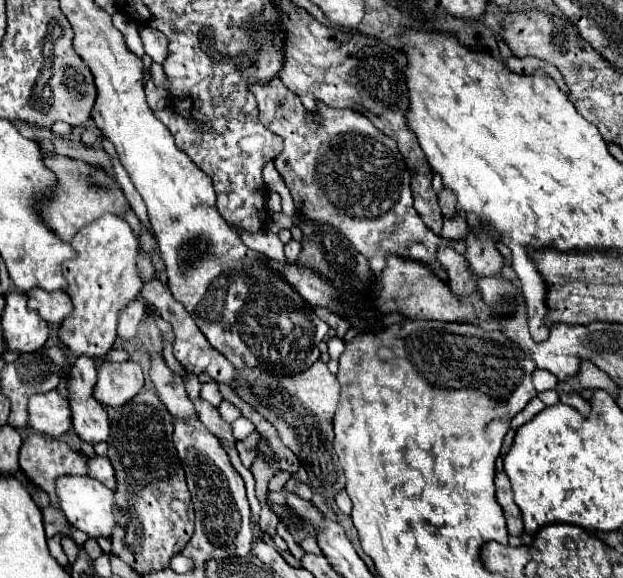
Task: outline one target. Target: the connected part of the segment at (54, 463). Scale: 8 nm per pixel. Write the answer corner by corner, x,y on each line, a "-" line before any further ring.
31,433
23,445
21,445
21,451
19,451
19,465
23,469
23,473
37,485
41,487
43,491
49,493
51,497
51,505
57,507
57,497
55,497
55,479
59,475
87,475
87,463
83,459
83,453
81,451
73,451
69,445
57,441
57,439
51,439
47,435
41,435
41,433

